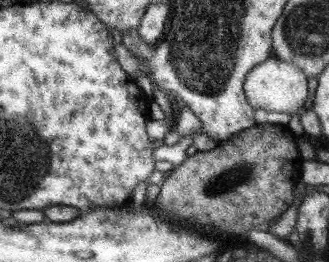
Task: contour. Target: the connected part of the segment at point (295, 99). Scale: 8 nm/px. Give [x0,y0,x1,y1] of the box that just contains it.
[245,56,308,114]

